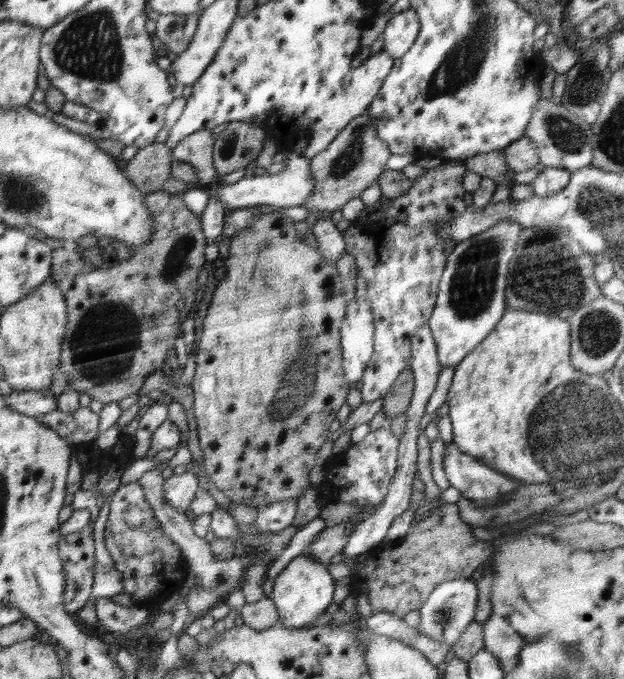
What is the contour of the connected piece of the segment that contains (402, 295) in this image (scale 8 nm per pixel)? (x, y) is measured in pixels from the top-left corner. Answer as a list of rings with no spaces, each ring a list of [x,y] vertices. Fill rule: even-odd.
[[[444,161],[439,166],[428,168],[420,177],[415,178],[412,187],[406,193],[392,199],[392,203],[385,208],[381,219],[376,221],[377,224],[355,222],[343,233],[345,252],[356,260],[357,277],[364,278],[368,285],[367,296],[375,326],[373,354],[361,378],[360,390],[363,402],[374,402],[378,398],[384,398],[396,377],[410,366],[412,336],[420,326],[427,324],[437,301],[439,281],[445,270],[446,259],[457,246],[453,240],[445,240],[445,242],[439,240],[443,223],[448,223],[469,210],[464,203],[466,189],[462,185],[464,174],[468,171],[464,161],[458,163]],[[372,226],[374,228],[381,226],[381,228],[373,232]]]

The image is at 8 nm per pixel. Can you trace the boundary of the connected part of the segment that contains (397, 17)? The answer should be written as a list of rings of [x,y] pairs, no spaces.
[[[413,9],[394,14],[386,23],[383,53],[393,59],[400,58],[408,52],[420,32],[419,17]]]

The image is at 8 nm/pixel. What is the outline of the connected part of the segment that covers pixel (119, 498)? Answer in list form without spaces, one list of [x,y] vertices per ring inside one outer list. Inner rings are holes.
[[[137,482],[122,485],[112,495],[104,539],[106,551],[114,559],[114,569],[122,573],[122,592],[131,594],[133,604],[159,608],[168,596],[183,586],[189,565],[180,546],[160,528]]]

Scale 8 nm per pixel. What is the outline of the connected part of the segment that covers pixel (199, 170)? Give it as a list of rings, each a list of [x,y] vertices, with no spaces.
[[[202,129],[194,134],[188,134],[172,150],[174,159],[183,160],[196,170],[196,176],[198,176],[196,187],[217,182],[212,152],[215,140],[214,132]]]

